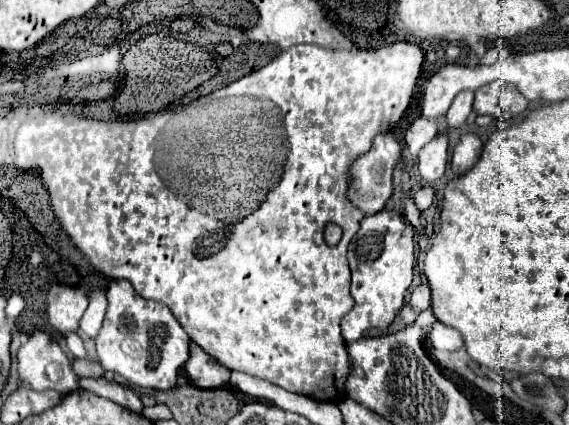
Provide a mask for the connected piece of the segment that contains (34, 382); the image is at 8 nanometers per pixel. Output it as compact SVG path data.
M34 330L34 334L28 338L28 342L20 346L18 372L20 372L20 380L30 384L32 390L58 390L58 392L68 394L78 388L76 374L72 370L72 364L70 364L66 352L60 348L60 344L54 340L54 336L44 330Z

